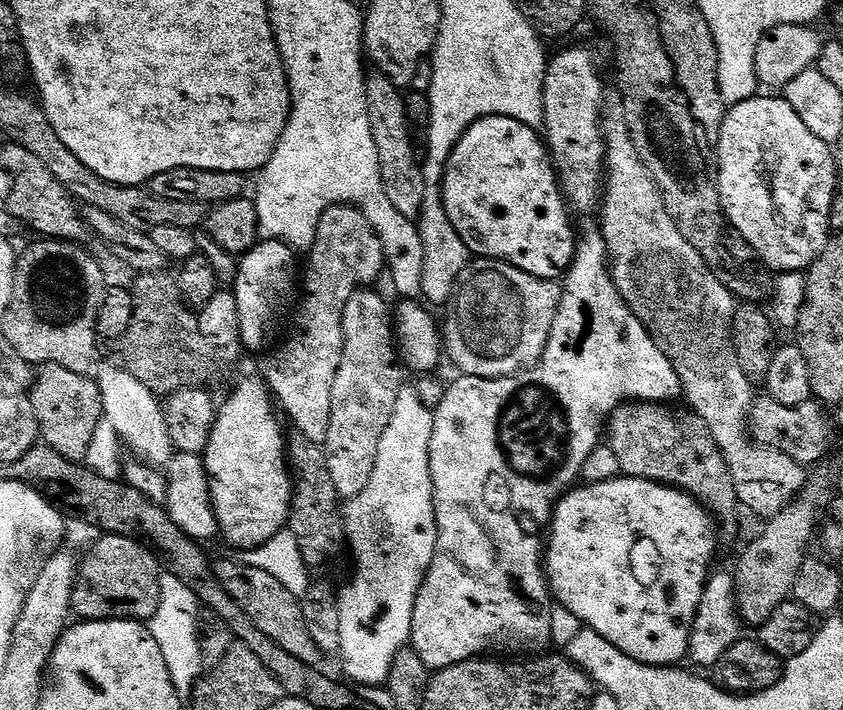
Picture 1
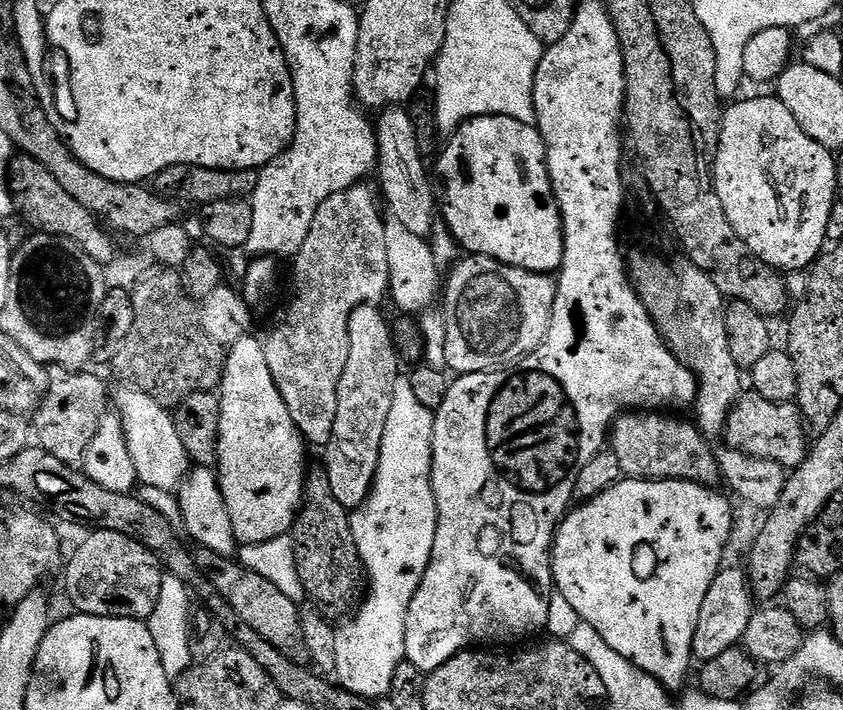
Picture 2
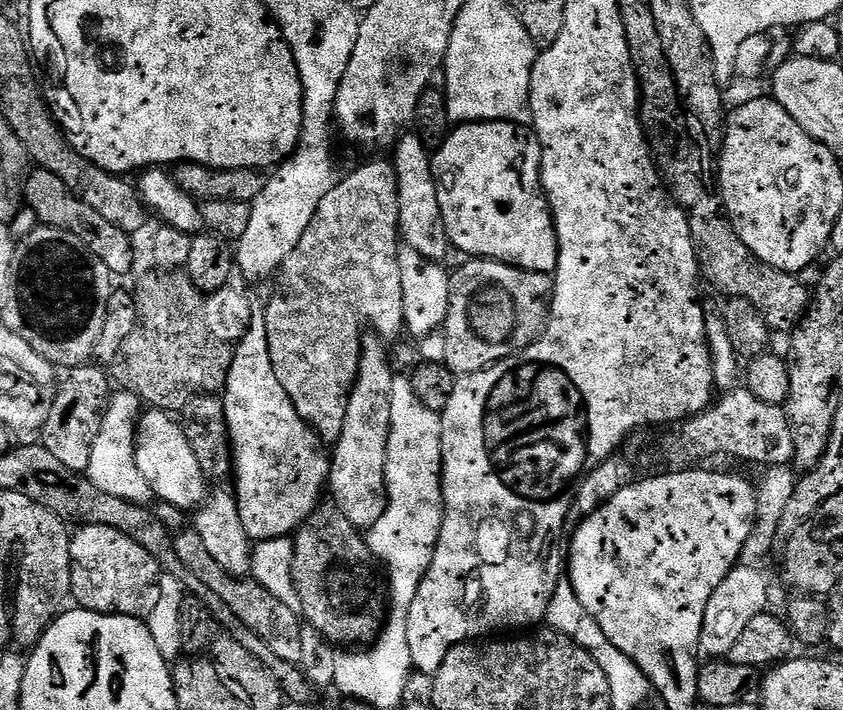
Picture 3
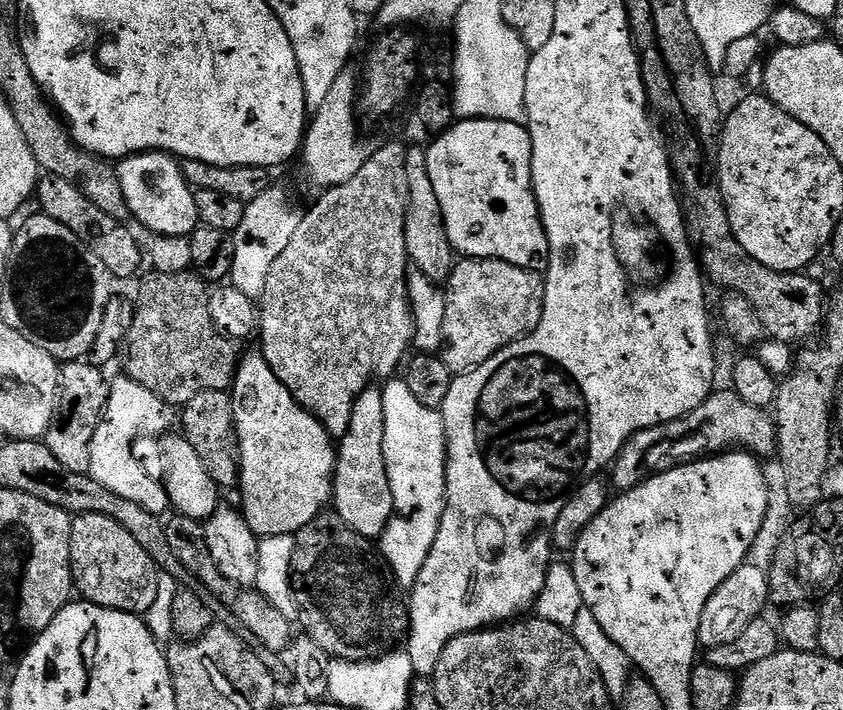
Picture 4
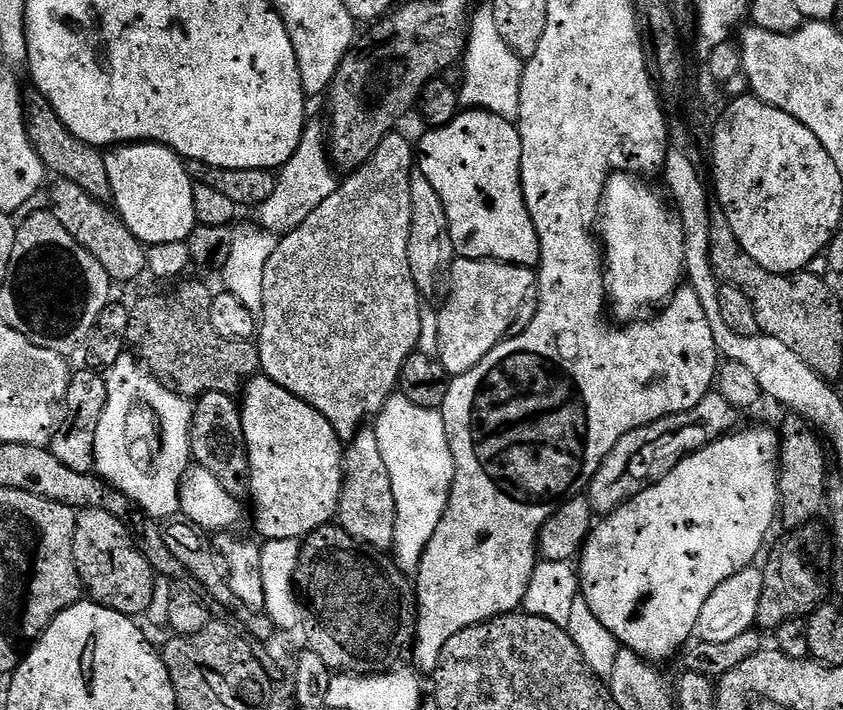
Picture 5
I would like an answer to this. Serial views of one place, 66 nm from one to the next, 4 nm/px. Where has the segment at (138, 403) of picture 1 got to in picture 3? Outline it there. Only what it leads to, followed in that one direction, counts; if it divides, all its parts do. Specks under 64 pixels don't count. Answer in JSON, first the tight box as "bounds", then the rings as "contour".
{"bounds":[136,410,206,510],"contour":[[[148,410],[139,417],[136,434],[137,467],[152,488],[152,495],[157,501],[164,501],[170,506],[183,510],[195,510],[206,495],[206,477],[186,442],[186,434],[171,415],[159,410]]]}

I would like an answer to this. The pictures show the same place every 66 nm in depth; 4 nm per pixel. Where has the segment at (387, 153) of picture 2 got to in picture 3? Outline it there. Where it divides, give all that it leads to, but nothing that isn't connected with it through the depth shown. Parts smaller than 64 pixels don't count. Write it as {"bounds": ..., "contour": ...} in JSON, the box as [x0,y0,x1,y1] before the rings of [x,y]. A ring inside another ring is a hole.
{"bounds":[390,134,450,262],"contour":[[[404,134],[395,141],[396,153],[390,156],[398,186],[398,218],[400,236],[407,247],[418,250],[424,260],[444,262],[450,253],[448,236],[444,232],[442,210],[438,202],[436,179],[432,173],[432,156],[423,140],[415,134]],[[409,135],[409,136],[408,136]]]}

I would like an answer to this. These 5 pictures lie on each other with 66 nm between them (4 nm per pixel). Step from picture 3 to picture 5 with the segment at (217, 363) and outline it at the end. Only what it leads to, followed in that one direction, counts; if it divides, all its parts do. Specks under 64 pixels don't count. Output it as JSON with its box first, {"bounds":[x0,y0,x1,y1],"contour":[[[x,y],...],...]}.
{"bounds":[127,284,260,398],"contour":[[[183,284],[176,286],[181,288],[173,292],[164,292],[161,296],[144,296],[136,305],[131,305],[127,343],[135,349],[152,375],[180,396],[199,398],[211,392],[227,396],[243,393],[244,385],[260,372],[259,347],[252,340],[222,338],[222,334],[214,330],[214,322],[210,322],[213,289],[208,289],[204,284]]]}

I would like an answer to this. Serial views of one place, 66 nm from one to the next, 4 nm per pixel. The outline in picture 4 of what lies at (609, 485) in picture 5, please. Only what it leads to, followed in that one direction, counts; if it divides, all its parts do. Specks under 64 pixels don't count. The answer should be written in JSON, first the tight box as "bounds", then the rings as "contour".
{"bounds":[614,390,776,490],"contour":[[[735,390],[727,391],[713,391],[706,402],[698,406],[698,410],[690,410],[690,414],[682,418],[635,432],[624,445],[624,451],[614,461],[617,489],[627,490],[644,483],[642,478],[638,478],[640,472],[636,472],[636,468],[638,464],[642,464],[650,448],[664,438],[670,438],[670,442],[674,444],[674,450],[670,450],[670,456],[674,454],[674,466],[707,457],[709,453],[723,454],[733,450],[751,452],[757,458],[775,457],[776,422],[773,413],[758,406],[750,406],[750,402],[744,402]]]}

